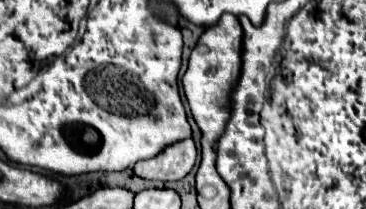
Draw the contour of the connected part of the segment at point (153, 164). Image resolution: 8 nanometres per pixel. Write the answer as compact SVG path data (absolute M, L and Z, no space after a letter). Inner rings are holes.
M183 140L183 144L175 144L175 148L167 148L163 156L155 156L151 160L141 160L133 166L133 174L143 180L161 180L175 182L185 178L195 164L195 144L193 140Z

